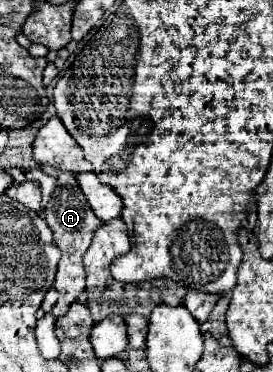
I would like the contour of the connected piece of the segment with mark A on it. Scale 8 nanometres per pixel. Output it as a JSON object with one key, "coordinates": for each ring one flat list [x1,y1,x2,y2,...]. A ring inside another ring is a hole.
{"coordinates":[[69,175,69,185,57,185,51,201,45,207,45,221,49,225,49,229,53,231,55,243,61,249,61,259,59,259,59,269,55,275,55,289,59,291,59,301,53,305,53,317,61,317,65,315,65,311,69,309,69,305,73,301,77,301,79,293,85,289,85,269,83,269,83,255,93,239,95,229,101,225,101,221,95,217,95,213,91,211,81,187,75,183,75,175]]}

